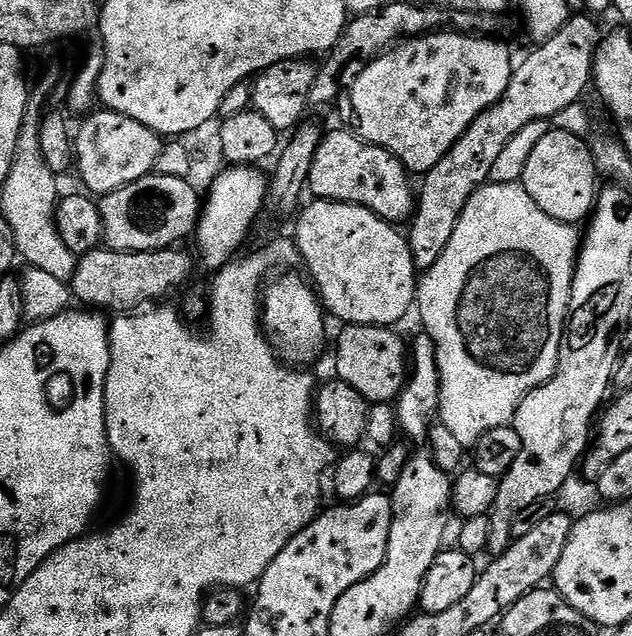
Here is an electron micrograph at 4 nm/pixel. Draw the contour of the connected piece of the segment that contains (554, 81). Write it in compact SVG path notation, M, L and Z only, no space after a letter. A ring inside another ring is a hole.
M574 16L513 69L506 94L494 106L484 110L442 161L423 175L424 182L421 190L419 187L417 205L410 220L412 226L408 229L411 256L419 271L431 269L445 252L466 202L491 179L494 161L505 150L510 138L530 122L552 120L558 112L583 99L582 94L592 82L592 66L602 31L590 17Z

